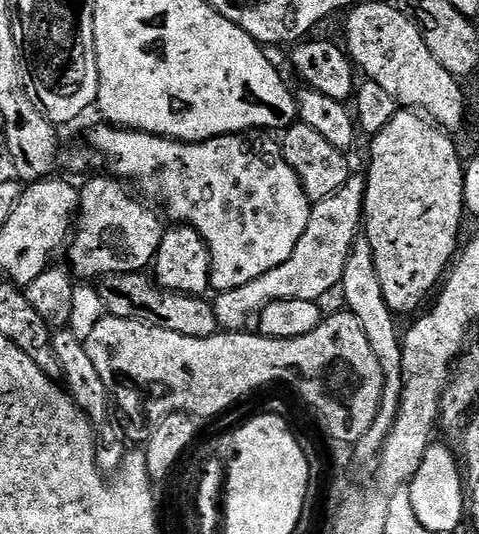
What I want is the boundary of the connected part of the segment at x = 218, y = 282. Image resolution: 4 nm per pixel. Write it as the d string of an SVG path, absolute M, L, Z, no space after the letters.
M101 125L91 132L90 142L106 161L110 169L107 171L115 178L133 184L136 190L138 185L137 193L143 199L159 202L154 204L161 207L164 214L166 209L165 217L170 217L171 223L193 226L200 232L210 253L210 285L215 291L240 288L283 265L292 256L308 225L312 203L292 168L288 168L281 145L270 139L273 137L254 132L249 136L225 134L203 142L177 142L174 138L161 138L139 130Z

